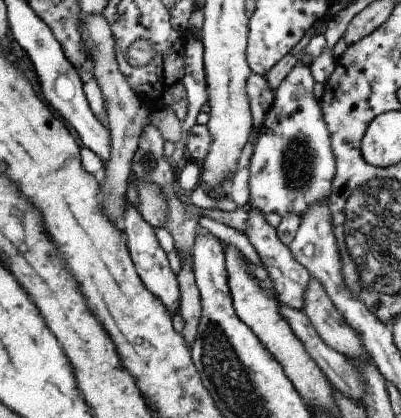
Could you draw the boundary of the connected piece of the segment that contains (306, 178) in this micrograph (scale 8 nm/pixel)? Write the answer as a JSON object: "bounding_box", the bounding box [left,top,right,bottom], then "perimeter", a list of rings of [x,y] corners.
{"bounding_box":[244,65,336,218],"perimeter":[[[296,65],[291,73],[285,76],[274,91],[274,101],[265,115],[260,128],[258,141],[255,144],[249,166],[249,200],[244,209],[257,210],[263,215],[277,213],[282,218],[289,214],[304,216],[308,207],[327,201],[332,192],[332,181],[336,174],[336,159],[331,147],[329,133],[319,99],[313,94],[310,66]]]}

